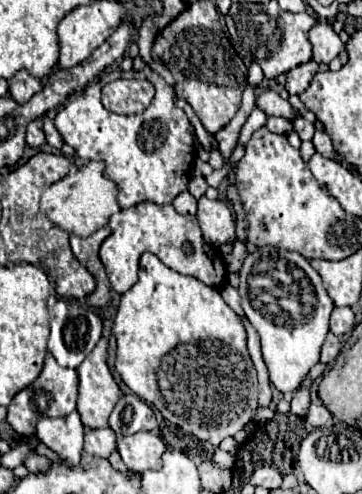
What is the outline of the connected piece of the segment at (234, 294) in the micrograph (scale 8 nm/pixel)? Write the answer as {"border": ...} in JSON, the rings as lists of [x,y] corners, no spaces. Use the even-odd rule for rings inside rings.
{"border":[[[232,286],[225,287],[221,291],[221,296],[237,315],[245,316],[241,307],[241,298],[236,288],[233,288]]]}

